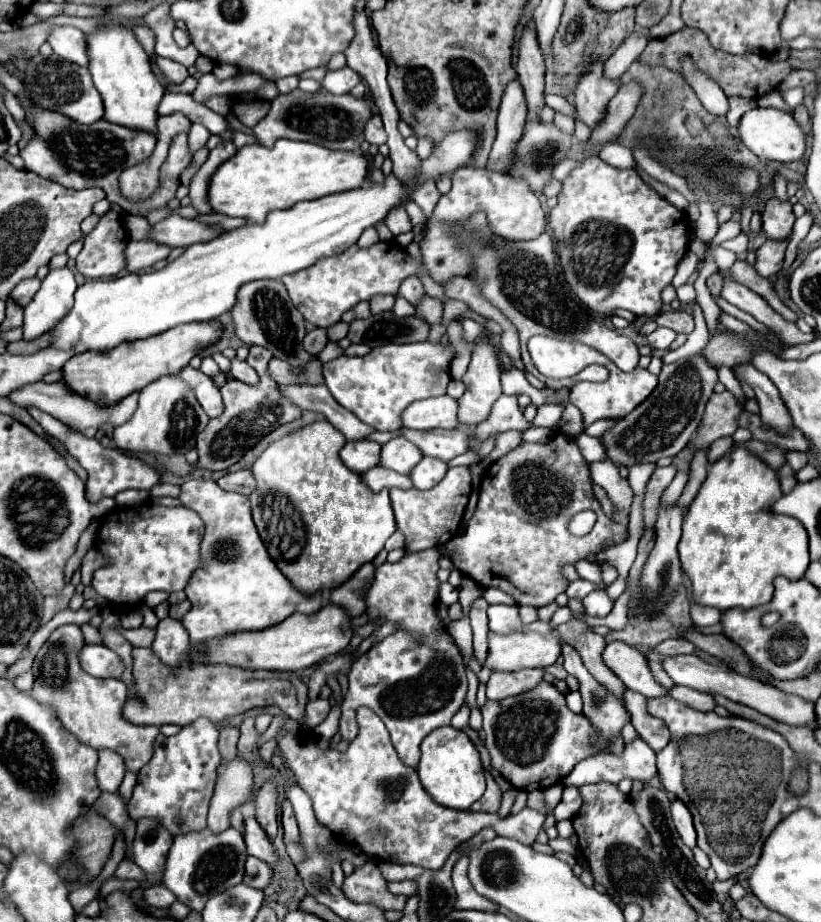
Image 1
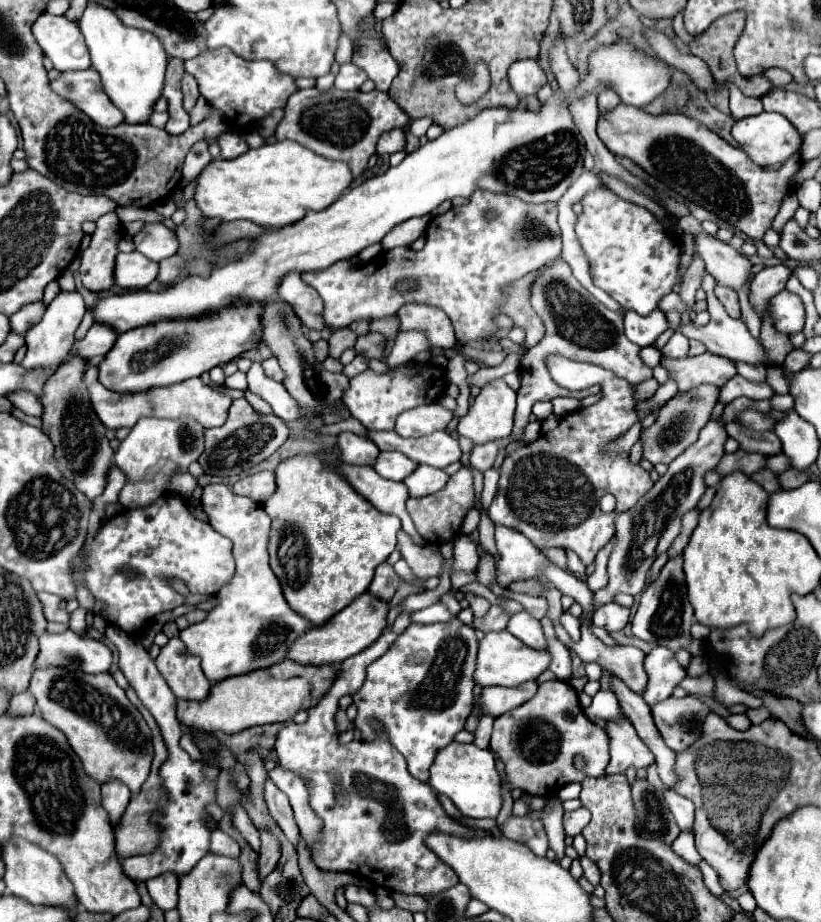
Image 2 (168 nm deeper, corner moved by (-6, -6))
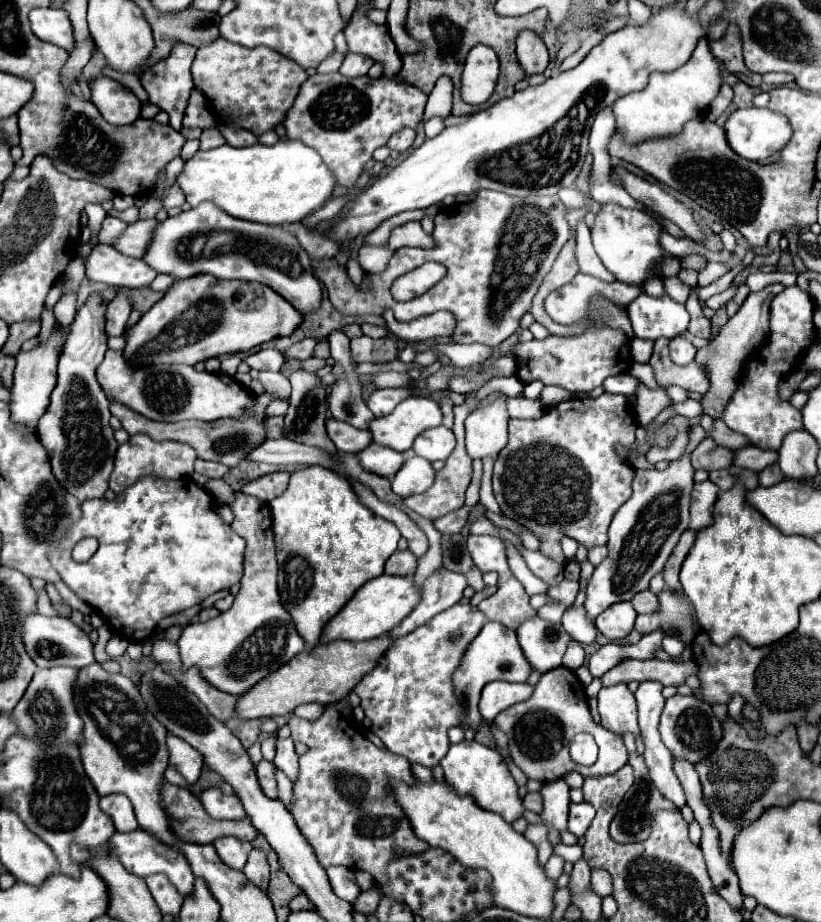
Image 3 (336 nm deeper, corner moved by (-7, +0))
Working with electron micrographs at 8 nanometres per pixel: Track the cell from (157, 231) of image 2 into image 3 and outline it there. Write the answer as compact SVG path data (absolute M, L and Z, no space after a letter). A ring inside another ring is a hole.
M151 218L151 220L139 220L135 224L129 224L127 230L121 234L121 238L113 244L117 250L121 250L123 254L129 254L133 258L143 258L147 248L149 248L149 242L153 238L153 232L157 228L157 220Z

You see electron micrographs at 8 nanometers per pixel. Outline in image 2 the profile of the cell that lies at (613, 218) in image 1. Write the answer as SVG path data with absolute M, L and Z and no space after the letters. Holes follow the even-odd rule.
M608 188L588 192L582 198L582 206L584 206L584 212L578 216L576 234L590 260L594 284L606 290L624 310L634 310L638 314L650 314L652 310L656 310L660 298L668 294L672 286L678 282L680 246L676 238L668 230L664 230L664 226L646 208L634 206L622 200Z

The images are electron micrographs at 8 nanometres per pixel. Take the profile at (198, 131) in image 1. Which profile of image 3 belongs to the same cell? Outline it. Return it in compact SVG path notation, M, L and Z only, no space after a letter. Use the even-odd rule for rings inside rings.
M175 182L175 184L171 186L171 192L167 194L163 206L165 206L165 210L169 210L169 208L173 208L173 206L183 206L183 204L185 204L185 194L183 194L183 190L179 188L179 184Z

